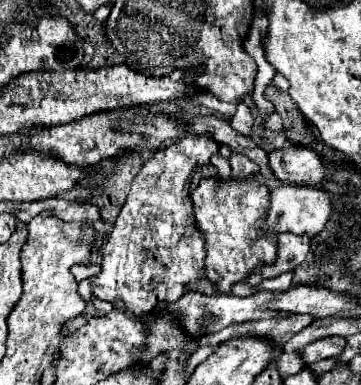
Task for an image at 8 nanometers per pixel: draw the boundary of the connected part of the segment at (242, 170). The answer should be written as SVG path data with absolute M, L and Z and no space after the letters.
M232 152L232 156L228 158L228 162L232 166L232 178L240 178L242 180L242 178L248 178L252 174L258 174L258 166L250 158L246 158L242 154Z

